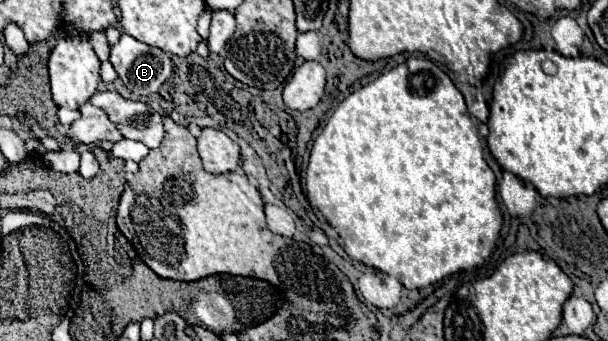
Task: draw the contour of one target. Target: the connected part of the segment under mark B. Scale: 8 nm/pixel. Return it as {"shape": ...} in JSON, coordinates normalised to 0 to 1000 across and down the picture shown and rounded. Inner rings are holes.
{"shape":[[[199,100],[196,123],[183,135],[183,188],[202,246],[225,282],[255,276],[285,217],[278,158],[245,129]]]}

